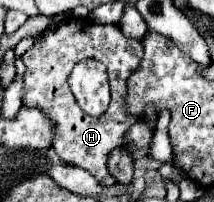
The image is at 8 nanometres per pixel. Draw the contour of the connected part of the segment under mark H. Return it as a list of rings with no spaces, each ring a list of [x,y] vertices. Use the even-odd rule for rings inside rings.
[[[71,17],[65,23],[57,25],[55,29],[35,37],[33,47],[27,49],[21,59],[27,67],[23,75],[21,103],[27,107],[43,109],[49,115],[49,121],[55,125],[51,143],[57,155],[61,157],[61,161],[71,161],[73,165],[87,169],[103,185],[113,185],[115,177],[107,169],[107,157],[115,147],[121,147],[125,143],[125,135],[129,127],[137,121],[137,117],[127,111],[123,99],[127,97],[127,79],[143,59],[141,41],[125,37],[117,25],[97,25],[89,17],[87,19]],[[83,57],[91,57],[105,63],[109,71],[111,105],[101,117],[91,117],[83,113],[67,83],[71,69]]]

